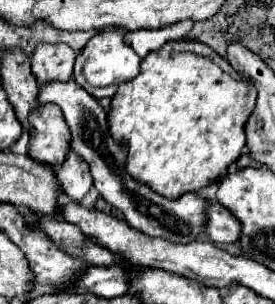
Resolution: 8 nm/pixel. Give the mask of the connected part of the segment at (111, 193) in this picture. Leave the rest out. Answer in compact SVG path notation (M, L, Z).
M75 80L69 82L47 82L45 86L39 88L37 96L39 104L57 104L63 110L65 122L71 130L71 140L69 148L71 152L77 152L91 168L93 184L99 190L99 194L117 210L123 212L125 220L129 226L151 234L151 236L161 236L171 242L193 242L205 228L205 218L209 210L209 202L199 196L199 194L183 194L177 200L167 200L161 194L153 192L149 186L143 186L135 182L127 170L125 170L125 146L115 142L109 134L107 128L107 114L99 106L99 102L81 86L77 86Z

